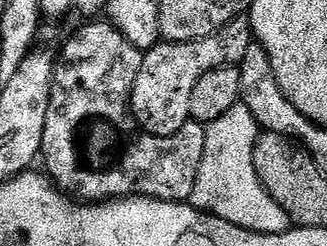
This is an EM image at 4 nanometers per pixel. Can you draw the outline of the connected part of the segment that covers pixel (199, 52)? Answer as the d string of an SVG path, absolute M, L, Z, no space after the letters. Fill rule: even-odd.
M238 17L232 19L227 26L222 27L221 30L206 39L196 39L190 43L166 43L162 41L149 51L144 52L141 68L135 77L131 100L131 112L133 111L138 125L142 127L142 132L145 135L174 135L176 131L183 129L183 125L190 122L191 89L195 89L199 77L203 77L203 73L211 73L211 69L240 65L243 57L246 56L247 47L254 42L253 28L249 26L248 18Z

